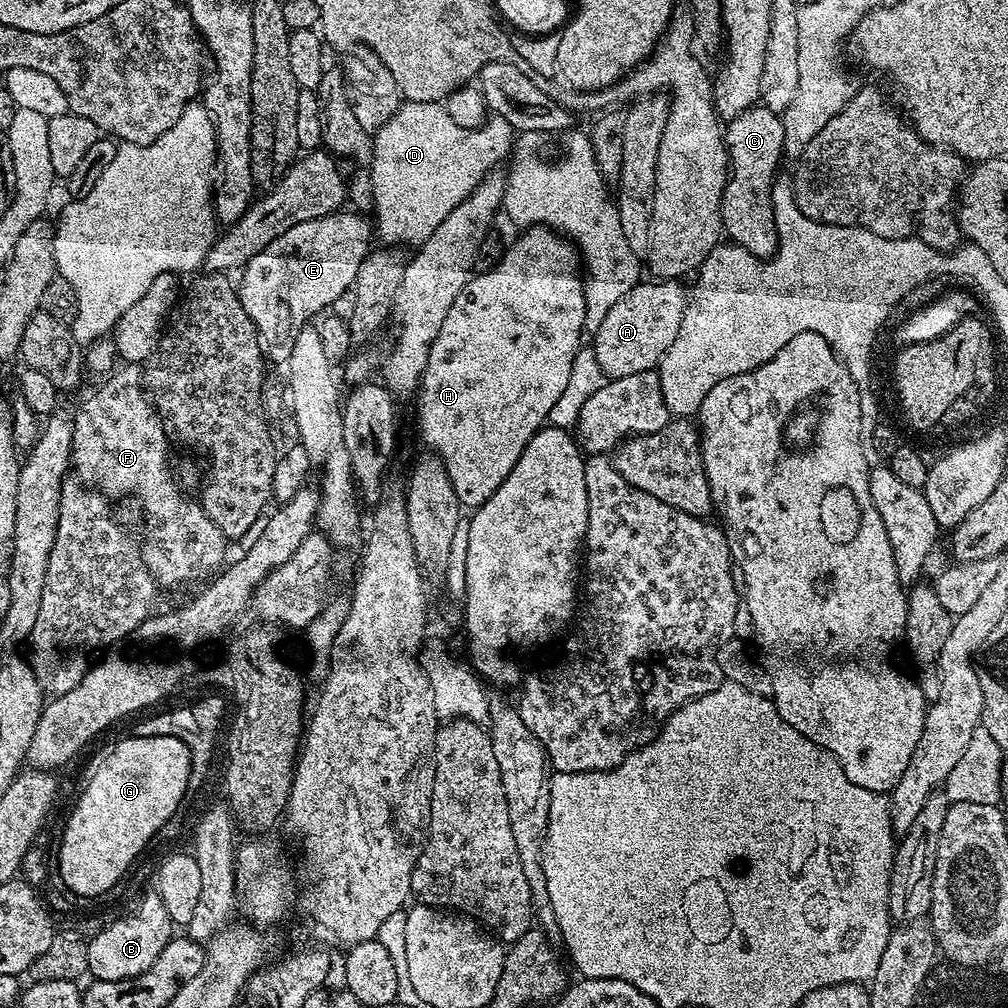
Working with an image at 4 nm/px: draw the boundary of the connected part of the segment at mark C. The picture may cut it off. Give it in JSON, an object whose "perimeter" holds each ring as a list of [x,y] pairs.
{"perimeter":[[[755,104],[727,121],[724,129],[730,177],[724,187],[720,207],[721,227],[733,243],[743,246],[761,260],[768,260],[776,255],[778,246],[772,190],[778,178],[776,172],[782,152],[786,149],[787,132],[784,121],[779,113],[764,105]]]}

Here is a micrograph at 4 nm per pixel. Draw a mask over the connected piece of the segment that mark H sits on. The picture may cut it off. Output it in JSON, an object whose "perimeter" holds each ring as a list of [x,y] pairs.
{"perimeter":[[[543,226],[530,228],[519,233],[520,237],[511,245],[504,249],[504,256],[496,267],[488,272],[473,275],[471,280],[462,286],[462,294],[454,298],[454,306],[450,306],[450,314],[446,314],[446,322],[442,322],[442,330],[438,330],[438,338],[430,345],[430,358],[426,362],[424,376],[420,380],[420,386],[415,393],[416,400],[416,424],[420,427],[420,436],[429,444],[431,451],[444,459],[446,470],[450,474],[450,482],[458,494],[461,505],[465,509],[474,510],[474,502],[482,504],[482,498],[488,500],[502,486],[502,482],[514,470],[514,462],[526,450],[530,438],[535,432],[545,427],[550,410],[566,390],[570,379],[576,352],[582,347],[580,335],[586,332],[584,327],[584,315],[586,314],[586,298],[584,297],[584,281],[578,269],[581,267],[582,260],[578,255],[578,249],[571,240],[565,238],[561,233]]]}

